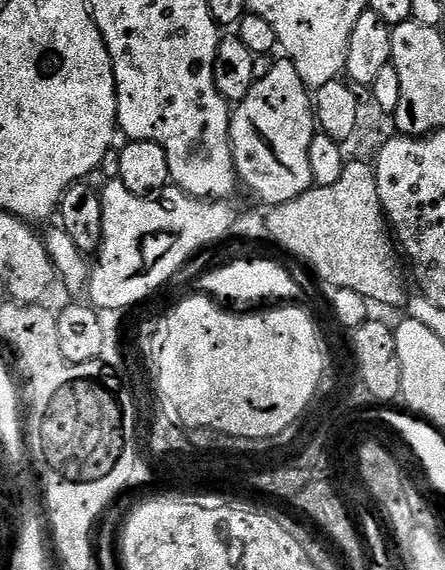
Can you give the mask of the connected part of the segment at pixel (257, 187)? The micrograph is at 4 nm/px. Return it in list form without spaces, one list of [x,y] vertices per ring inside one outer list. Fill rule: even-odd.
[[[274,59],[271,71],[253,81],[247,98],[236,101],[229,118],[229,137],[233,143],[233,164],[237,167],[238,181],[244,187],[246,184],[265,206],[286,204],[299,198],[307,189],[314,187],[309,157],[314,135],[315,113],[310,89],[305,87],[303,78],[299,78],[299,70],[295,70],[292,60]]]

